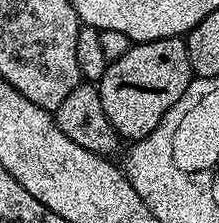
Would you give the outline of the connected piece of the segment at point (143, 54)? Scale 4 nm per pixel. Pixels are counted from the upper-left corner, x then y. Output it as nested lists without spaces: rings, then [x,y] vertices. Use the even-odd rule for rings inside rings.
[[[186,38],[158,39],[148,43],[136,43],[128,48],[120,59],[112,58],[108,62],[107,72],[104,73],[102,79],[98,80],[97,88],[109,125],[124,140],[134,141],[145,138],[149,133],[153,133],[153,129],[157,129],[157,125],[161,125],[161,117],[165,117],[167,110],[176,103],[181,93],[185,93],[185,89],[190,85],[193,72]]]

